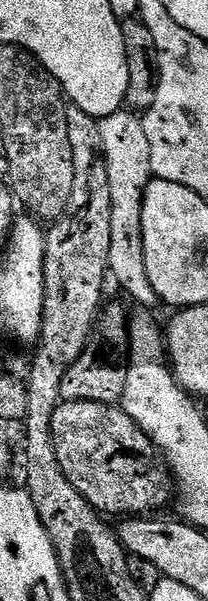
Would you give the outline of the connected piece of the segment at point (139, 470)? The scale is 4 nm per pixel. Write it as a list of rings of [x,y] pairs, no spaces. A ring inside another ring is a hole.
[[[62,401],[52,415],[52,435],[62,473],[99,513],[146,515],[171,504],[172,481],[158,450],[118,405]]]

